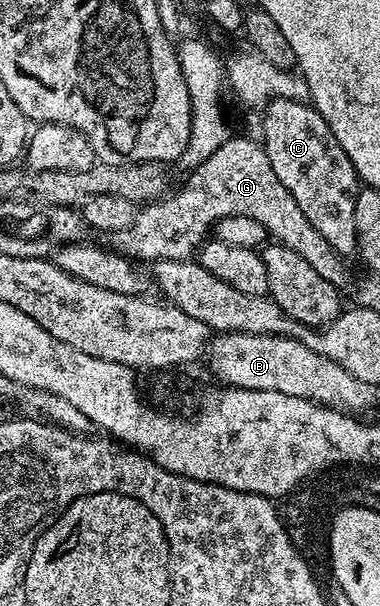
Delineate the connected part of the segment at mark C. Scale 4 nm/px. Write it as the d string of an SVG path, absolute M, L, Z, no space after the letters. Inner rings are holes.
M274 99L263 109L264 139L262 146L278 181L290 189L290 197L298 201L298 209L306 213L306 221L326 237L338 254L352 257L357 254L354 229L354 205L361 184L350 157L338 145L330 125L315 107L307 102Z

